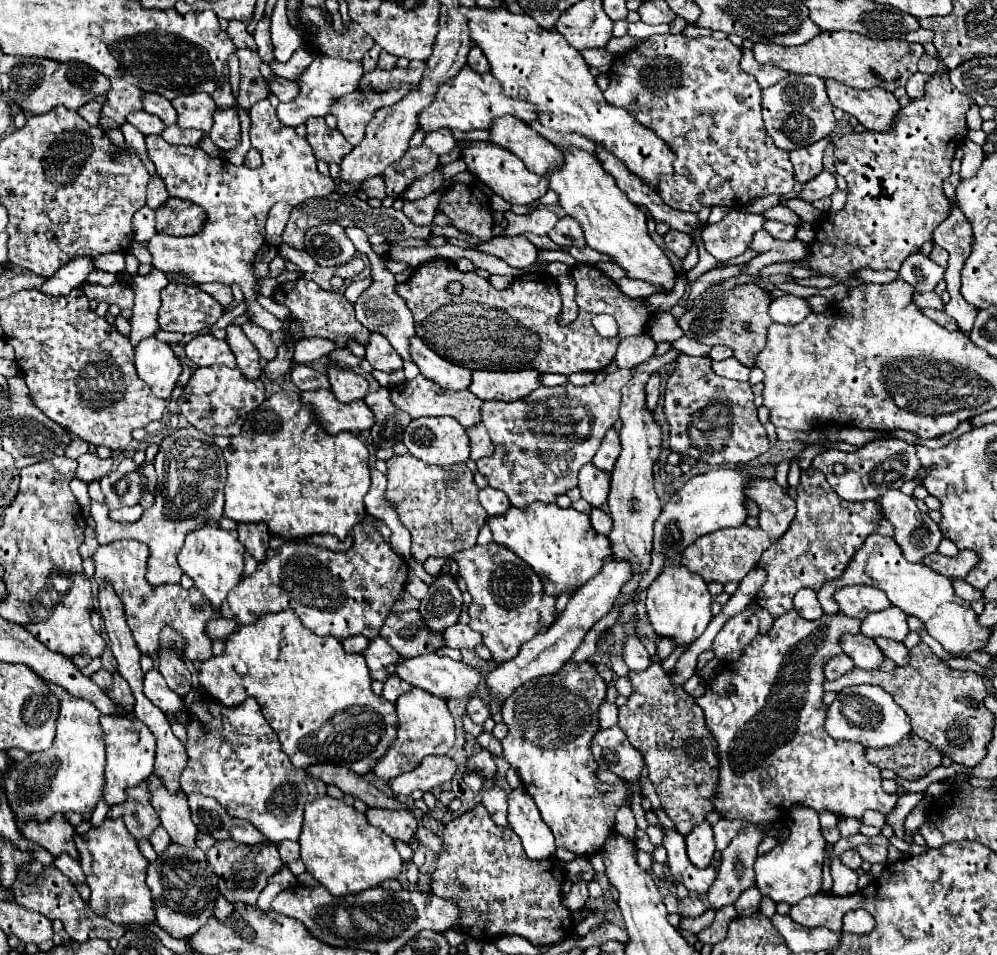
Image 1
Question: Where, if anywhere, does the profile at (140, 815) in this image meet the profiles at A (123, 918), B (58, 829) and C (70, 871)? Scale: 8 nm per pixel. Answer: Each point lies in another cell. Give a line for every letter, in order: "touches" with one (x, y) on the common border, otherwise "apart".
A: touches (125, 826)
B: apart
C: apart

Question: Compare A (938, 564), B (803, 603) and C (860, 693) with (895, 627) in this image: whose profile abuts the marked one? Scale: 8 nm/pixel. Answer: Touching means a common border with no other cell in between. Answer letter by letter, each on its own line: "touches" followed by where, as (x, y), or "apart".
A: apart
B: apart
C: apart

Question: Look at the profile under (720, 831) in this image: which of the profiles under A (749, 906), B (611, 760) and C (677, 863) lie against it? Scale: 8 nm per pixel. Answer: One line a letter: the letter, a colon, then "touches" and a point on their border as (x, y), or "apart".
A: apart
B: apart
C: apart

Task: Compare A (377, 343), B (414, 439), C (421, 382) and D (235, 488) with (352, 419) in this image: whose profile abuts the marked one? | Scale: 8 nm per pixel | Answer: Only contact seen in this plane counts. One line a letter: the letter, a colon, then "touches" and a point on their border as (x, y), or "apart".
A: apart
B: apart
C: apart
D: touches (320, 422)

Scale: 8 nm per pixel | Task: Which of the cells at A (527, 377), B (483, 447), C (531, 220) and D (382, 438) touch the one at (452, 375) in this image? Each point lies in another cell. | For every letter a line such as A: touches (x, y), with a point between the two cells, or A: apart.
A: touches (471, 380)
B: apart
C: apart
D: apart

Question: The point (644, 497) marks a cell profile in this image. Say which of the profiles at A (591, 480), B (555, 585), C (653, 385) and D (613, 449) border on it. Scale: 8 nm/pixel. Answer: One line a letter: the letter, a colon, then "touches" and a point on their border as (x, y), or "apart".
A: touches (609, 488)
B: touches (610, 545)
C: touches (644, 395)
D: touches (619, 453)

